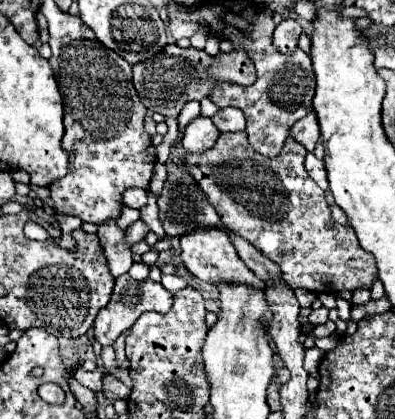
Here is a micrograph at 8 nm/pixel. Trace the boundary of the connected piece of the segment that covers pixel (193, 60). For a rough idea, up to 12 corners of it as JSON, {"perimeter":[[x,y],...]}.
{"perimeter":[[175,42],[133,66],[149,110],[173,118],[219,82],[249,86],[243,48],[209,56]]}

